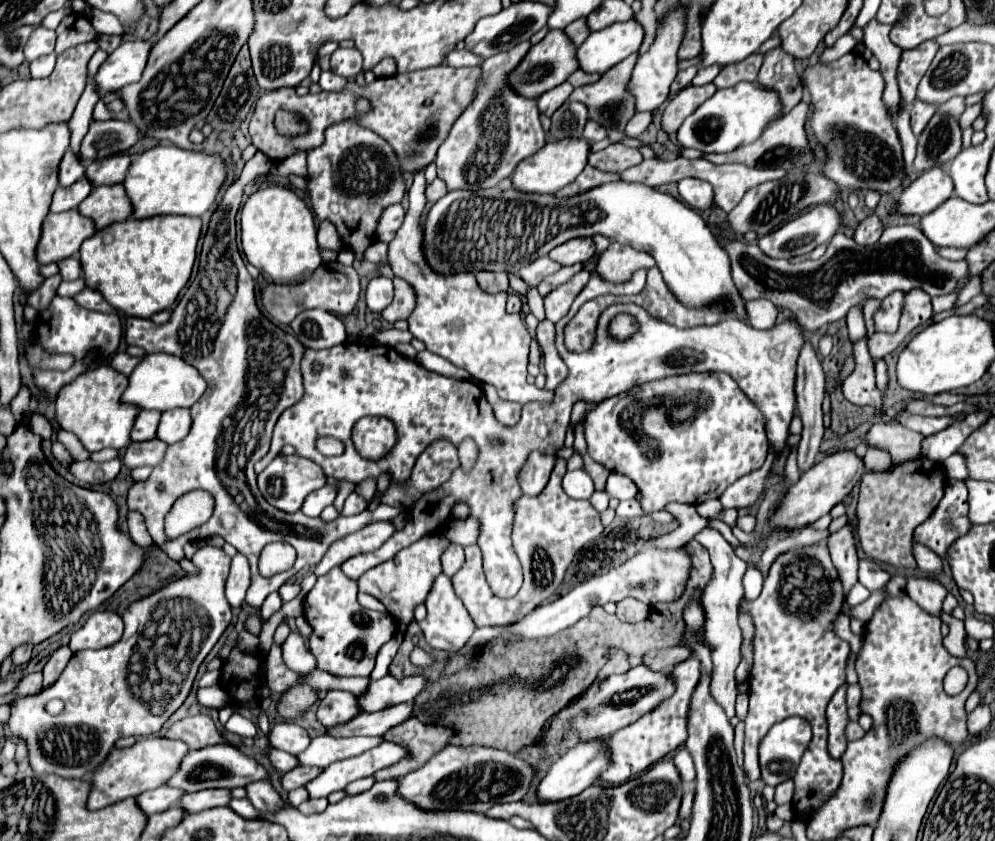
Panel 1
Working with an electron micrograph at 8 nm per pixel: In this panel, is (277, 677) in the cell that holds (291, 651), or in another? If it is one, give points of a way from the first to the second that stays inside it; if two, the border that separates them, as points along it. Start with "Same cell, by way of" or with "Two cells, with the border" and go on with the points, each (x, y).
Two cells, with the border (281, 647), (281, 653), (284, 664), (289, 669), (292, 669), (294, 672), (296, 672), (296, 674), (298, 674), (299, 677)

